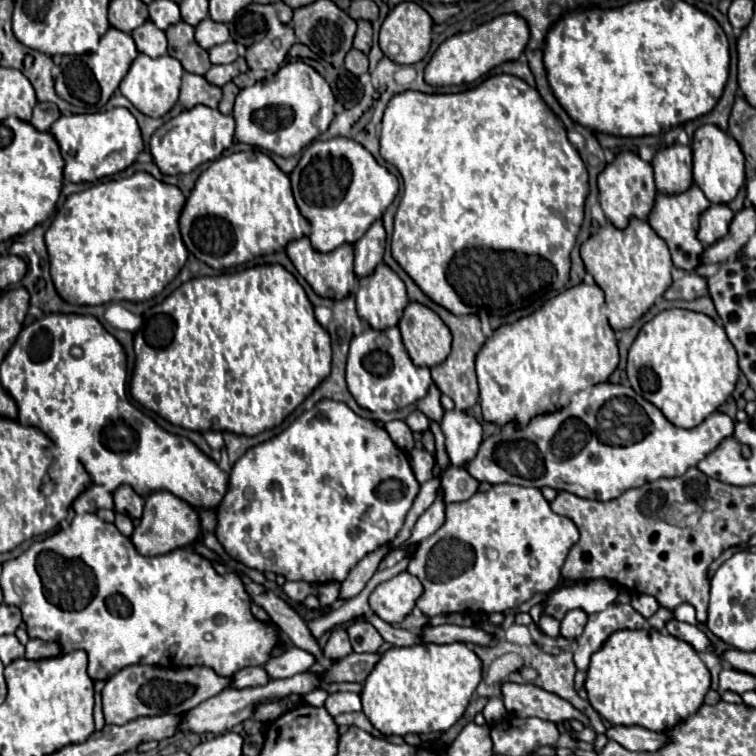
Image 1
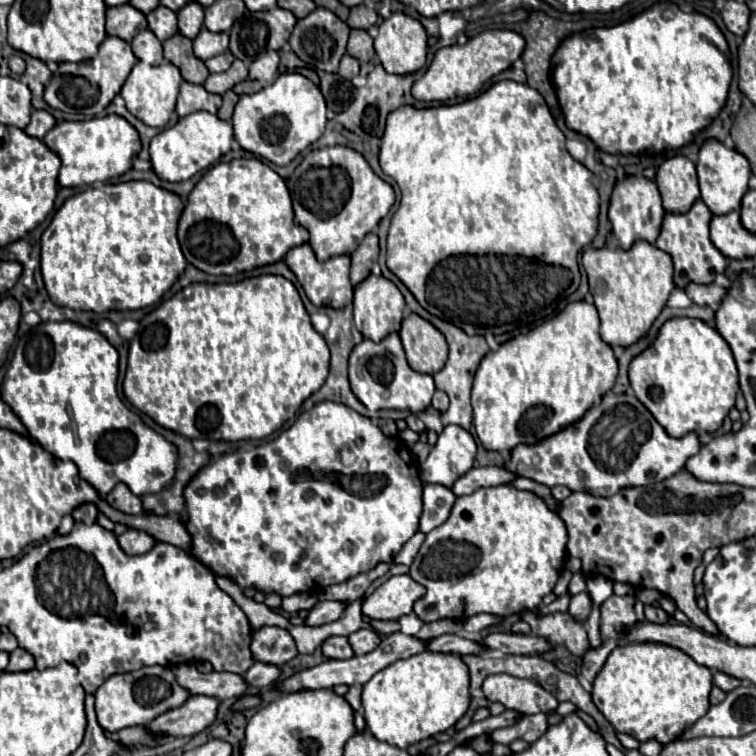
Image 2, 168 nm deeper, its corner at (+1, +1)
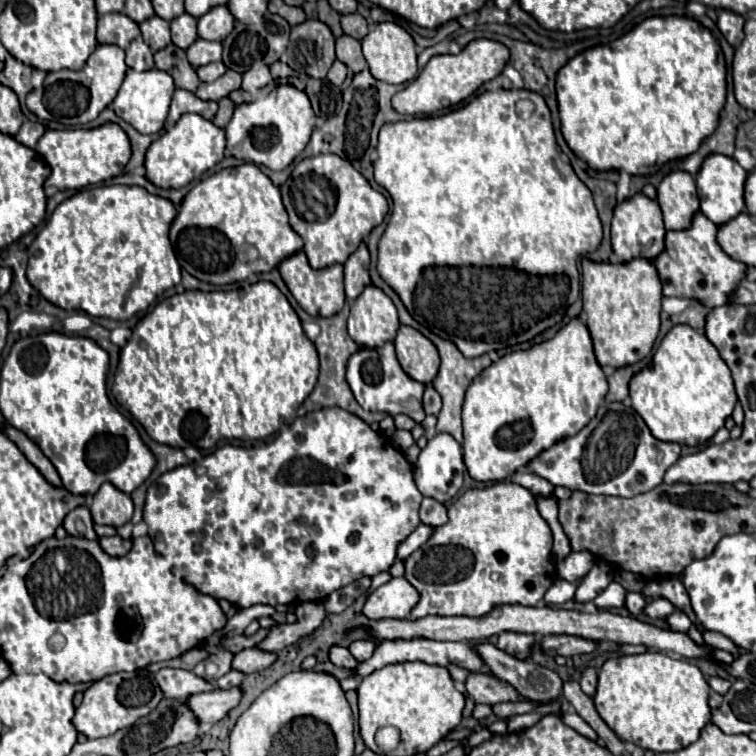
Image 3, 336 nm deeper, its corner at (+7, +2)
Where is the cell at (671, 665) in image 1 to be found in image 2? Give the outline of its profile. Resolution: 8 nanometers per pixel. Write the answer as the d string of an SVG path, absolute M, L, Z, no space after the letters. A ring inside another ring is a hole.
M627 643L615 647L593 683L593 703L605 719L639 743L657 739L667 745L683 735L709 709L713 675L683 651L659 643Z

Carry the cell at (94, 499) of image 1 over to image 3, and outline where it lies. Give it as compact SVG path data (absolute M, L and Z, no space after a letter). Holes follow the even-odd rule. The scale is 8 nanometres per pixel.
M75 508L71 510L65 520L63 520L63 526L67 530L67 534L73 534L73 536L83 536L83 538L97 538L95 530L93 530L93 518L91 518L91 512L89 508Z

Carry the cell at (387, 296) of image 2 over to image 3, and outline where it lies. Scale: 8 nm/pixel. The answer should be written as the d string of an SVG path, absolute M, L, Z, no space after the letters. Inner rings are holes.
M369 284L351 302L347 328L349 336L357 342L357 346L367 348L383 346L397 334L399 328L397 308L381 288Z

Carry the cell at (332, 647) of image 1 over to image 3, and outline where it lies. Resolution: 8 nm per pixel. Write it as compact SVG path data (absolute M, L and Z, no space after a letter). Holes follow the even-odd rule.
M331 646L329 658L331 658L331 662L333 662L335 666L347 668L347 670L353 670L353 666L359 664L359 662L351 656L351 652L349 652L347 648L343 648L343 646Z

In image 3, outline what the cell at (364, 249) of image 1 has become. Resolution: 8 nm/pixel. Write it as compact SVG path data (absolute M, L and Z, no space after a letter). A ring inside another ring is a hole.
M361 242L359 248L345 262L345 294L347 298L357 298L361 290L369 284L369 250Z

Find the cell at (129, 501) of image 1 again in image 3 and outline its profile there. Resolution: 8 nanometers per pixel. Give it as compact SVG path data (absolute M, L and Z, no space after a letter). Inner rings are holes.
M105 482L93 496L91 514L97 524L123 526L133 516L133 500L129 494L117 490L111 482Z

